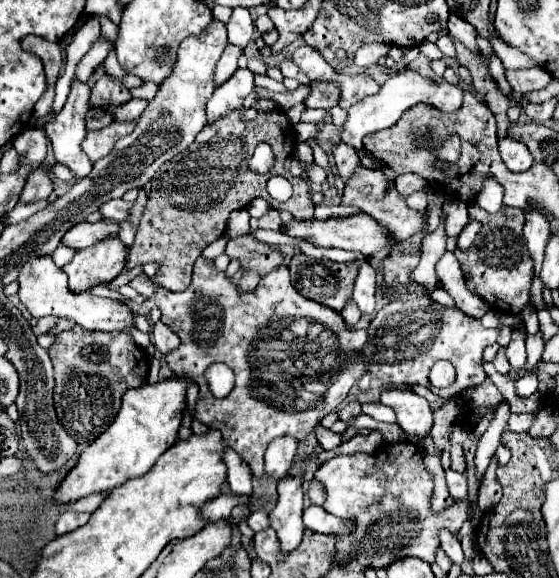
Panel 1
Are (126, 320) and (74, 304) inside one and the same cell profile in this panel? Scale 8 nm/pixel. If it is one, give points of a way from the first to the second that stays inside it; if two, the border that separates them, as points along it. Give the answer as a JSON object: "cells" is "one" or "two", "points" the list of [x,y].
{"cells":"one","points":[[103,310]]}

